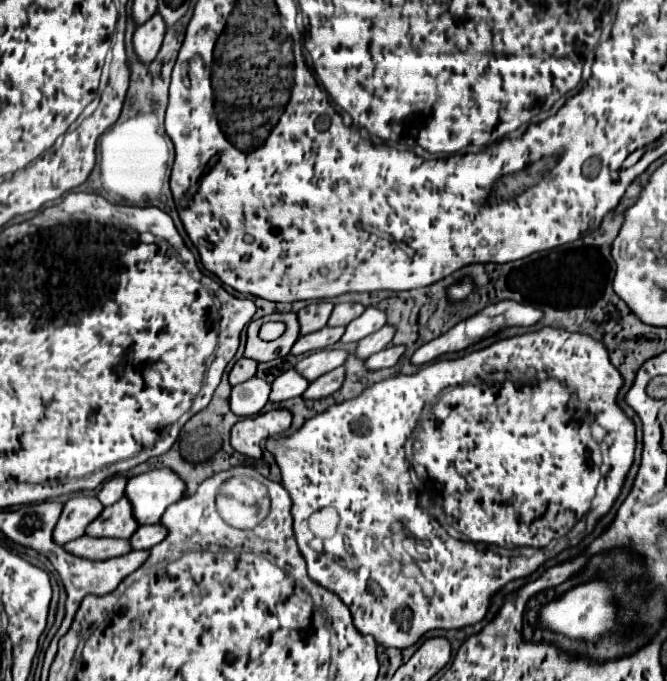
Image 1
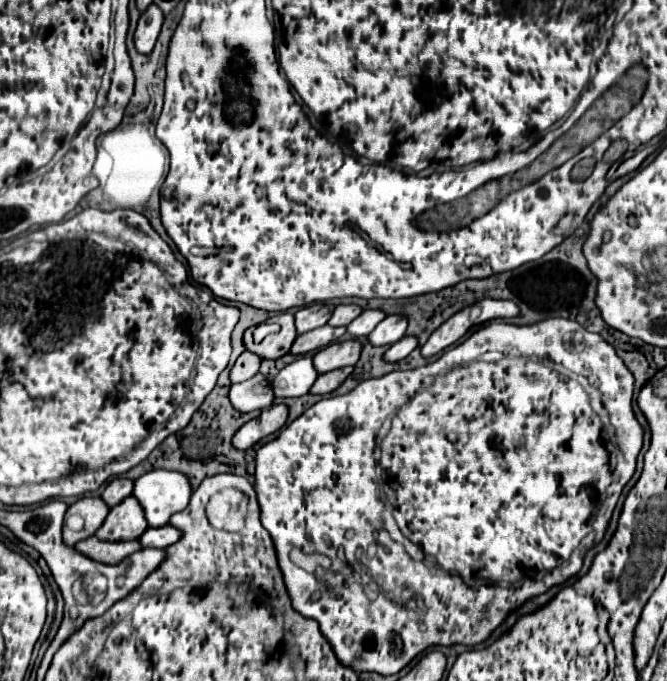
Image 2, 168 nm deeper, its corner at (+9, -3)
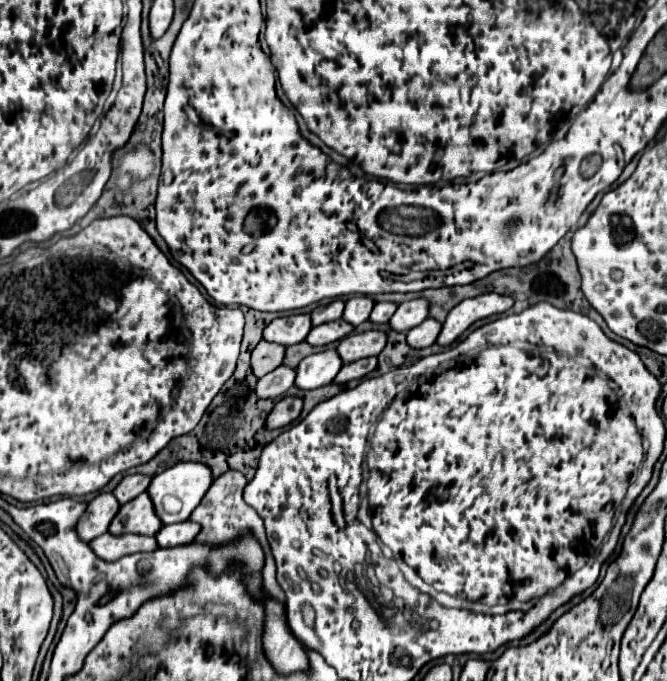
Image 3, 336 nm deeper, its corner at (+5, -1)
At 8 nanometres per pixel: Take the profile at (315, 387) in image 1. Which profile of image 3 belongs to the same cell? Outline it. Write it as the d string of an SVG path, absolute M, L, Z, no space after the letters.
M371 356L371 358L367 358L367 360L357 360L357 362L345 364L345 366L339 370L339 374L335 376L333 384L347 384L347 382L351 382L351 380L359 380L359 378L363 378L365 374L373 372L375 366L377 366L377 358L375 358L375 356Z

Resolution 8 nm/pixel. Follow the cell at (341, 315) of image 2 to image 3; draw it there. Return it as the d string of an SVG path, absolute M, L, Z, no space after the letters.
M357 296L345 302L345 310L343 310L343 320L347 320L353 326L359 326L361 322L365 322L371 314L373 308L373 300L367 296Z

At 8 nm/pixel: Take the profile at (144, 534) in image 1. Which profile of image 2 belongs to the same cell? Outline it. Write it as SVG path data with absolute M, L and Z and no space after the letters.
M163 526L163 528L147 528L139 542L143 548L167 548L175 544L181 538L181 530L175 526Z

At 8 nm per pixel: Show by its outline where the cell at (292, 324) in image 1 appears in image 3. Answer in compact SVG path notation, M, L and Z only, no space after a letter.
M291 314L275 318L267 328L263 330L263 340L275 342L281 346L293 346L305 340L305 336L311 330L309 314Z

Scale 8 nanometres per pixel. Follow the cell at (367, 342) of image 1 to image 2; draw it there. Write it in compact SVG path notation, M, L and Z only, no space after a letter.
M391 314L379 326L369 334L369 340L373 346L383 346L383 344L393 344L395 340L401 340L407 330L407 316L403 314Z

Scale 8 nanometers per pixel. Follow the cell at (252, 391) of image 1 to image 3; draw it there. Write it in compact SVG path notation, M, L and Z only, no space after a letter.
M279 366L273 372L265 374L263 378L257 380L253 394L257 398L281 398L285 396L285 392L293 386L293 378L295 378L295 370L289 366Z

